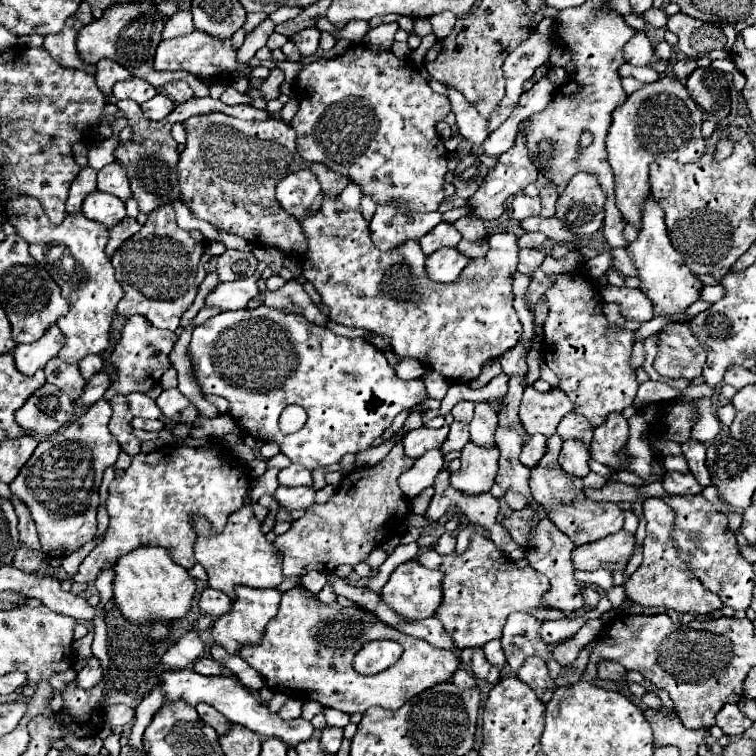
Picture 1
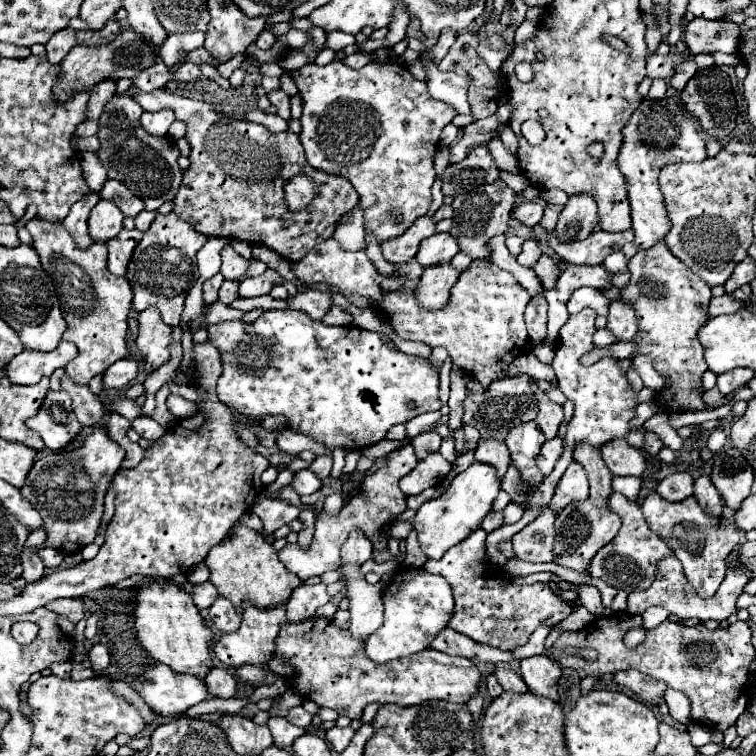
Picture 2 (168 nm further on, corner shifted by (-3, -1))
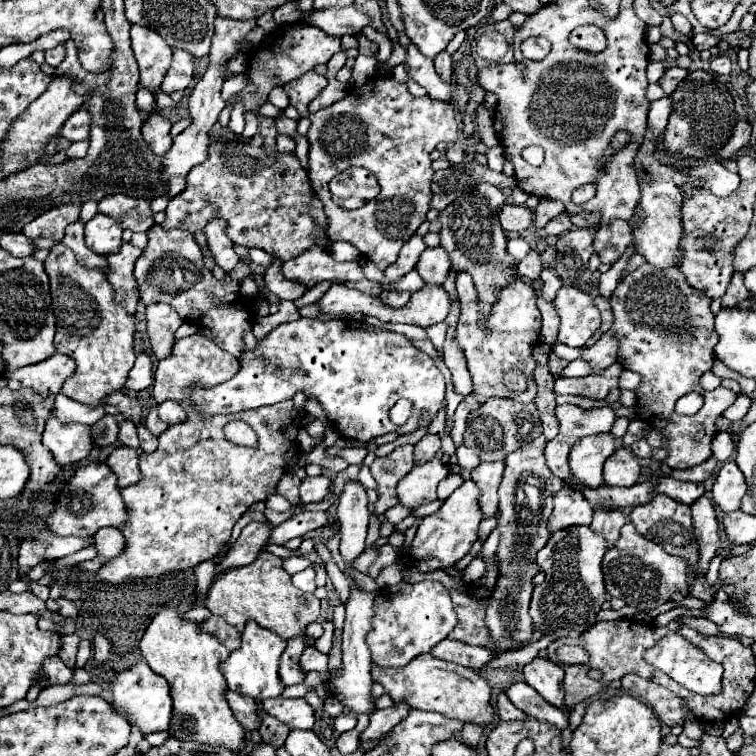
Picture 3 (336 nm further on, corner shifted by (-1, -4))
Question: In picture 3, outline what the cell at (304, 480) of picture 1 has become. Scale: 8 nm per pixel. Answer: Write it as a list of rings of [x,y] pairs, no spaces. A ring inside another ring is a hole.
[[[316,476],[316,478],[304,478],[300,484],[300,502],[322,502],[330,494],[330,478]]]

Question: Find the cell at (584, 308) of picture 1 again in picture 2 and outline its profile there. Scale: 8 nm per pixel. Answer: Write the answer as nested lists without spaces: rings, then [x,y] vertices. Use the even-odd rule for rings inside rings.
[[[586,308],[568,317],[566,325],[560,329],[558,337],[558,349],[556,357],[552,361],[552,369],[558,379],[560,391],[574,403],[574,417],[568,423],[566,443],[574,447],[576,441],[586,441],[594,447],[602,447],[604,443],[624,437],[628,433],[628,425],[632,417],[636,415],[638,397],[636,391],[630,387],[626,375],[620,369],[620,359],[616,357],[604,357],[598,363],[586,367],[580,363],[580,357],[594,351],[596,345],[592,341],[592,335],[596,331],[596,311]]]

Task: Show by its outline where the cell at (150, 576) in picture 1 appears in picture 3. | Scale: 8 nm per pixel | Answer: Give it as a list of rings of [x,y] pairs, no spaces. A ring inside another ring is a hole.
[[[162,608],[148,626],[140,642],[140,650],[148,666],[170,684],[170,696],[174,702],[170,734],[174,738],[210,746],[216,744],[232,752],[240,752],[244,748],[246,732],[224,700],[228,684],[220,672],[220,662],[224,662],[230,652],[212,634],[202,632],[196,622],[182,620],[174,608]]]

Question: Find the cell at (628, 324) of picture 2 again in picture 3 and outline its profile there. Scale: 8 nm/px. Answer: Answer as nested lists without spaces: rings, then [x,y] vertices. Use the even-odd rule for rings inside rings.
[[[606,332],[594,346],[584,348],[580,358],[592,366],[592,374],[600,374],[618,360],[618,340],[612,336],[612,332]]]

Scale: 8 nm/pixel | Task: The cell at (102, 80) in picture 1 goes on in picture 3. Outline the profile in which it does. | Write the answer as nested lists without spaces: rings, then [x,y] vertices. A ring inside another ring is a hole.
[[[86,110],[74,112],[60,130],[60,136],[64,136],[68,142],[88,140],[88,134],[90,134],[90,114]]]

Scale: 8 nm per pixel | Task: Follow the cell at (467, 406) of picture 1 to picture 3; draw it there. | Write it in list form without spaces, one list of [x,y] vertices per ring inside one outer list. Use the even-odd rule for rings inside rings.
[[[464,444],[458,446],[456,456],[458,456],[458,464],[460,464],[464,470],[468,470],[468,472],[472,472],[472,470],[480,464],[480,458],[478,458],[476,450],[474,450],[474,448],[468,448],[468,446],[464,446]]]

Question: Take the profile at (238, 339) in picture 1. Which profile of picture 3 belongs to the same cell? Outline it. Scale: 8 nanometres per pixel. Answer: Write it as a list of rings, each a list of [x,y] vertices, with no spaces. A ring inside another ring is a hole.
[[[300,318],[280,324],[258,342],[256,350],[246,350],[240,364],[240,372],[216,388],[192,386],[190,402],[204,418],[278,404],[292,400],[302,390],[322,404],[344,438],[368,442],[388,432],[402,436],[428,426],[446,406],[444,376],[428,354],[418,350],[404,334],[372,328],[358,320],[320,322]],[[400,398],[412,402],[412,416],[402,426],[396,426],[390,422],[388,412]]]

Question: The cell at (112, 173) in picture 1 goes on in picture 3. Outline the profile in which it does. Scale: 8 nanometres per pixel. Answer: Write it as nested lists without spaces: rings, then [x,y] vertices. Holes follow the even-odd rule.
[[[116,194],[114,198],[104,198],[98,204],[98,212],[116,218],[122,228],[128,228],[132,232],[148,232],[154,226],[154,212],[150,208],[150,202],[142,198]]]

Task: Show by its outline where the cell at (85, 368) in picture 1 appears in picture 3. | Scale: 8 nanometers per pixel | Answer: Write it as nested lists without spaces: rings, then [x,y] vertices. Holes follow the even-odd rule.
[[[120,392],[110,394],[108,400],[106,400],[106,404],[118,408],[118,412],[120,412],[124,418],[132,420],[134,424],[140,424],[142,416],[144,416],[140,402],[138,402],[136,398],[130,398],[130,396],[126,396],[126,394],[120,394]]]

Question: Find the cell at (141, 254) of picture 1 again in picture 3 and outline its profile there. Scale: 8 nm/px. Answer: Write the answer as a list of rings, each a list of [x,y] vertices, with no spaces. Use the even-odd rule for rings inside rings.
[[[152,226],[148,230],[148,246],[136,262],[134,276],[140,286],[140,300],[146,306],[166,302],[182,320],[210,330],[212,342],[234,358],[240,358],[246,352],[244,334],[252,330],[254,304],[258,302],[258,284],[254,282],[254,272],[246,260],[238,260],[234,270],[226,272],[224,282],[220,282],[204,266],[200,246],[188,230],[162,230],[160,226]]]

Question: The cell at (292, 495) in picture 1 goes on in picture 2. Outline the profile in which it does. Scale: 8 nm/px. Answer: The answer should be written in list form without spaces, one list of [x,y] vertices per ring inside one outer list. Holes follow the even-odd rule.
[[[260,497],[252,505],[252,511],[262,519],[264,523],[264,535],[272,535],[278,527],[288,525],[290,521],[298,519],[300,509],[290,505],[288,501],[282,499],[270,499],[270,497]]]

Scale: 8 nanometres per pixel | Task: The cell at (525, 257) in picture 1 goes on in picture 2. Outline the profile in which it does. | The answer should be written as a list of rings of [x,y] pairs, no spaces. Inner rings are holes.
[[[542,255],[538,259],[538,263],[534,263],[534,273],[538,275],[540,283],[544,289],[552,289],[556,285],[556,277],[558,277],[558,271],[556,271],[556,263],[550,255]]]

